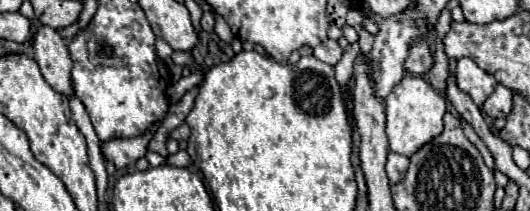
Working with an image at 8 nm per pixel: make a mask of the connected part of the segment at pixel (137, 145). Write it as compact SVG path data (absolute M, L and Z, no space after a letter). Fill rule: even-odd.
M160 123L152 125L152 129L148 133L144 133L144 137L132 137L132 139L116 139L116 141L108 141L102 145L102 153L106 159L110 159L116 169L122 169L126 165L136 163L140 157L146 155L146 145L148 145L148 137L152 137L152 133L158 129Z

